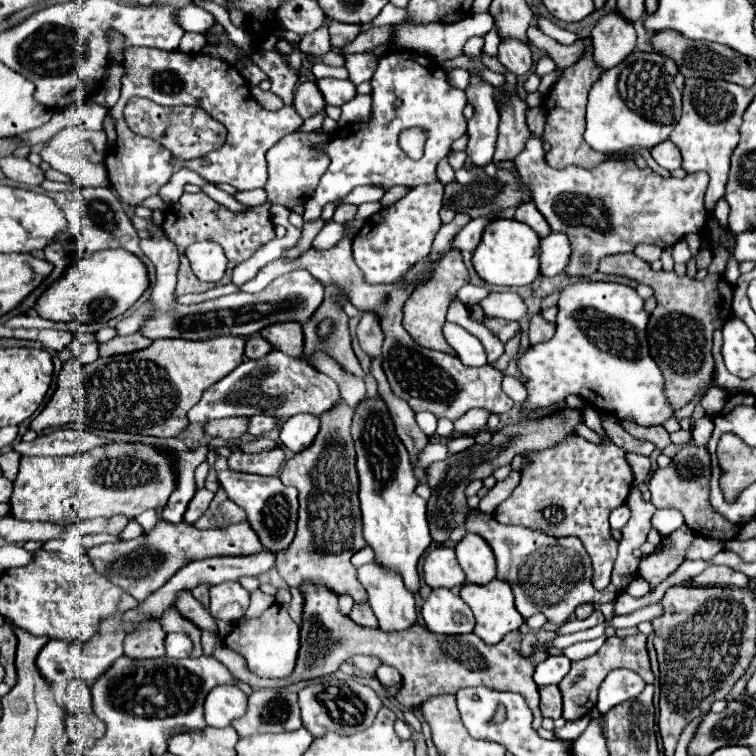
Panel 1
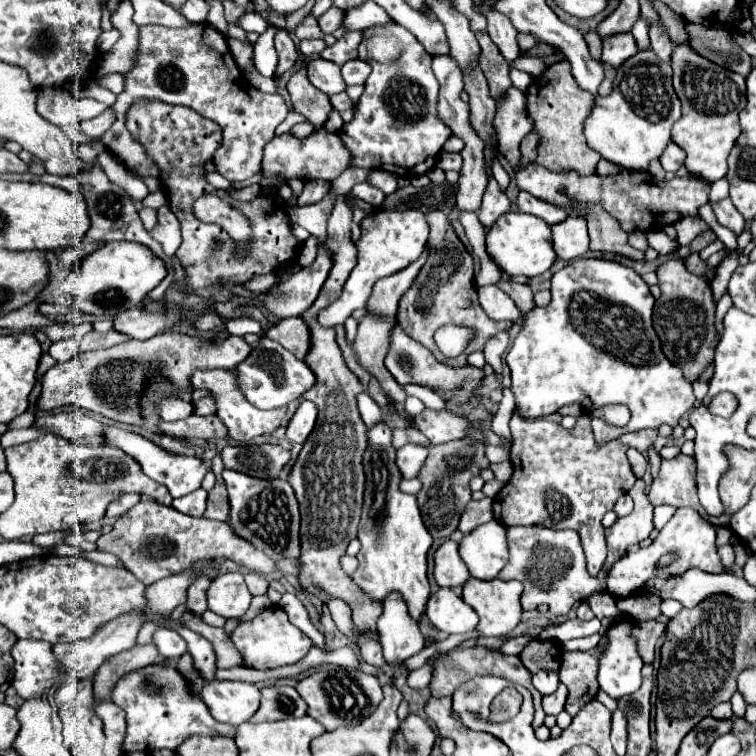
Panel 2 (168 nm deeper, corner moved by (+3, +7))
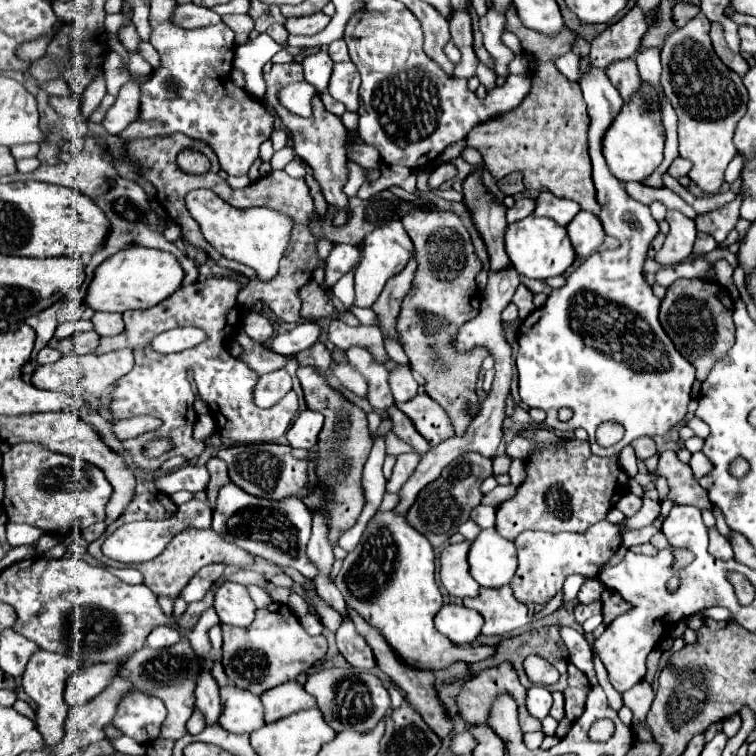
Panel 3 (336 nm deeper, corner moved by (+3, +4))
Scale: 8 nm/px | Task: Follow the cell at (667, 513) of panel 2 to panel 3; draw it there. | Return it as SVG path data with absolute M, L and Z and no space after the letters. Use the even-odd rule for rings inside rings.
M657 520L657 522L653 522L653 524L647 526L647 528L629 531L623 536L621 545L629 549L632 546L649 542L651 537L655 535L655 532L659 532L659 528L661 528L661 522Z

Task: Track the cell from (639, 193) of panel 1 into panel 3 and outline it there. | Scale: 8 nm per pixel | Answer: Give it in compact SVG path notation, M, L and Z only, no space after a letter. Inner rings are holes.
M477 62L477 76L479 76L479 80L481 80L481 84L485 86L485 88L495 88L495 72L489 68L489 66L485 66L483 62Z

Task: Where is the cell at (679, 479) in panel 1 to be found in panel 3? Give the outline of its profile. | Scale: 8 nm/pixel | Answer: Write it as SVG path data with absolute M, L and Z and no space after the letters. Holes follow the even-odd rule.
M665 450L659 454L659 466L655 476L663 476L669 482L667 500L675 500L675 504L691 504L697 508L711 508L707 492L693 480L693 472L689 464L683 464L673 450Z

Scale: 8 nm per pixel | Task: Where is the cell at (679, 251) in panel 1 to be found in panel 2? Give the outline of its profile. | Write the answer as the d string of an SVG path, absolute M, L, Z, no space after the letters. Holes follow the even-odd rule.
M685 217L683 221L675 223L675 229L677 229L677 243L689 245L689 241L693 241L699 233L707 231L709 225L701 217Z

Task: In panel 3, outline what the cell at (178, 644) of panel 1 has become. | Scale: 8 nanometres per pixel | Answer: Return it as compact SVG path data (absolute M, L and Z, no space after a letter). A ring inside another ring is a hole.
M157 626L153 628L153 632L147 636L147 646L151 648L167 648L171 644L175 644L175 640L179 640L179 632L171 626Z

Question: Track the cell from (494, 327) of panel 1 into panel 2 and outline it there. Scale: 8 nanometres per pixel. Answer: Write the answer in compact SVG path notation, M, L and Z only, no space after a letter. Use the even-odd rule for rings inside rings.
M431 211L427 215L429 221L429 243L435 245L431 251L431 257L427 259L427 265L423 265L419 277L411 285L411 289L401 297L399 301L399 311L397 311L397 321L403 327L403 331L413 337L415 341L423 343L427 349L433 351L433 355L439 361L445 361L451 367L461 367L467 365L467 353L481 351L485 347L485 341L497 335L499 331L507 331L513 323L511 321L493 321L487 317L483 307L477 301L477 289L473 283L473 259L463 247L463 243L457 239L455 231L451 225L447 225L447 217L443 211ZM443 325L461 325L473 329L473 339L467 345L467 349L455 357L447 359L435 345L433 333L443 327Z

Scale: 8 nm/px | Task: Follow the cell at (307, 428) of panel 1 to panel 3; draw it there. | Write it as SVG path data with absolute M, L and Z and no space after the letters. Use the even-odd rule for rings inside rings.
M313 410L301 412L287 432L289 444L293 448L305 448L309 452L315 452L317 450L317 436L323 428L323 420L325 418L319 412L313 412Z

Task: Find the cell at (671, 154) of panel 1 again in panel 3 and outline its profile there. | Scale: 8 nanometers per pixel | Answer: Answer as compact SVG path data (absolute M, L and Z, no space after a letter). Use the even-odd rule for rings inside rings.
M675 158L671 162L671 166L669 166L669 174L673 178L683 178L683 176L689 174L689 170L691 170L691 162L689 160L683 160L683 158Z

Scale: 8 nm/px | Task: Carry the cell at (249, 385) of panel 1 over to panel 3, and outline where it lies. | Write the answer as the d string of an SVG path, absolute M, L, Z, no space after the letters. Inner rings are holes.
M287 370L265 374L259 378L259 384L255 388L255 402L261 408L269 408L271 404L277 404L289 390L291 390L291 376L287 374Z

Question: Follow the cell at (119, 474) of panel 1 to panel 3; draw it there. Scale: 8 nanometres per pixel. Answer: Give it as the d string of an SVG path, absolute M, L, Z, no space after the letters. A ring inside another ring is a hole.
M33 442L15 444L3 454L1 476L5 482L3 508L9 522L31 524L53 536L63 536L71 530L103 522L105 506L113 494L113 486L99 468L83 460L51 452Z

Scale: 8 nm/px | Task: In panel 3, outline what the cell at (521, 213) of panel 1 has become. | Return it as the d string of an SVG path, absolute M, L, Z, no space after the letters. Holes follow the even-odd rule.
M541 192L537 196L539 204L535 208L535 216L547 216L547 218L553 218L555 222L567 226L575 214L581 210L581 206L577 202L571 202L571 200L565 200L565 198L557 198L553 196L551 192Z

